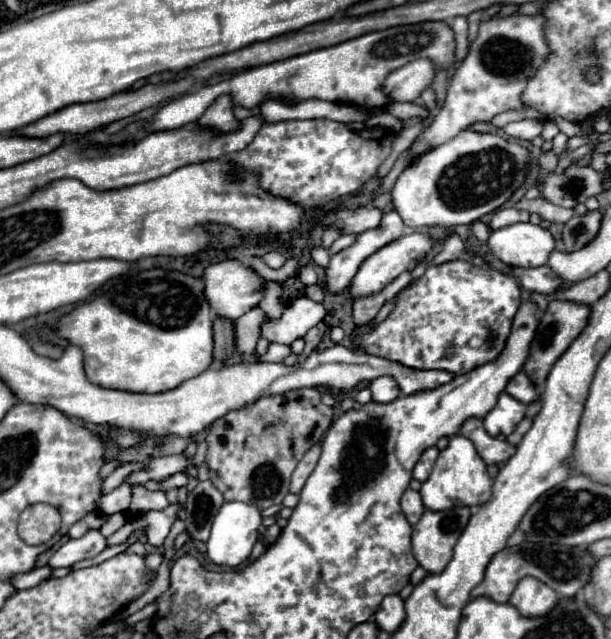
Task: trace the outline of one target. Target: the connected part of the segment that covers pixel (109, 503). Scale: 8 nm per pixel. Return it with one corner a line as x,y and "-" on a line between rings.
122,483
120,487
116,487
112,493
104,495
98,505
96,505
96,511
104,513
104,515
112,515
112,513
122,513
128,509
130,505
130,489
132,485
126,485

